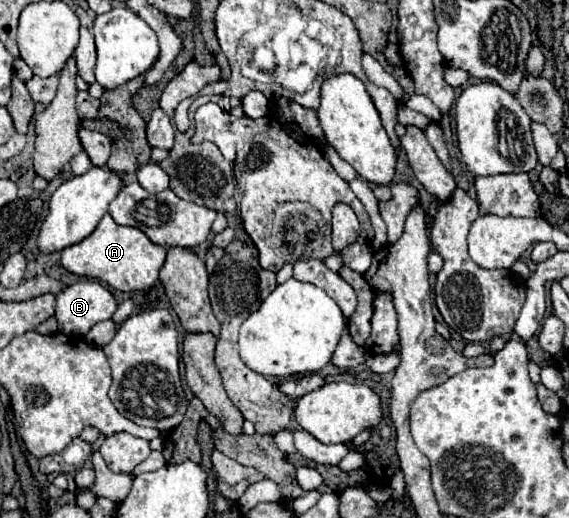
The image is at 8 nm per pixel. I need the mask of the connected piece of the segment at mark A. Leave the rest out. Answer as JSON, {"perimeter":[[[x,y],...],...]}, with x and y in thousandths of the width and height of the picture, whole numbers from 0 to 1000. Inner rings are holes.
{"perimeter":[[[188,411],[156,458],[107,485],[107,512],[132,531],[167,535],[209,562],[248,562],[262,558],[276,542],[279,519],[290,508],[290,485],[286,473],[265,469],[251,446],[206,434]]]}

